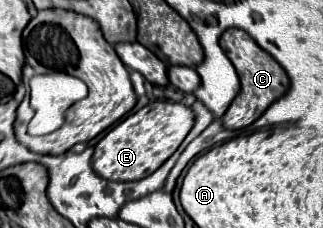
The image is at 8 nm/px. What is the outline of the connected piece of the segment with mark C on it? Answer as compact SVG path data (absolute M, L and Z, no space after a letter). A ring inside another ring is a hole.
M241 28L225 30L219 44L221 44L223 52L227 54L227 58L231 60L231 64L235 66L239 80L241 80L241 90L239 90L237 98L231 102L231 106L227 108L221 122L227 130L241 130L241 128L247 128L249 124L253 124L277 98L281 98L287 92L289 78L283 72L283 68L265 50L261 50L257 46L257 42Z

